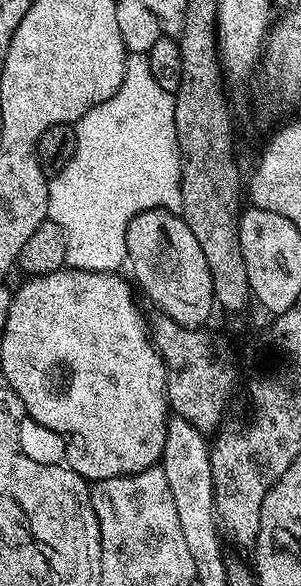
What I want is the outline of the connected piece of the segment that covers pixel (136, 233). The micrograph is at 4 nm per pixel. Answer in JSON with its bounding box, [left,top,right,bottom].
[127,207,217,328]

